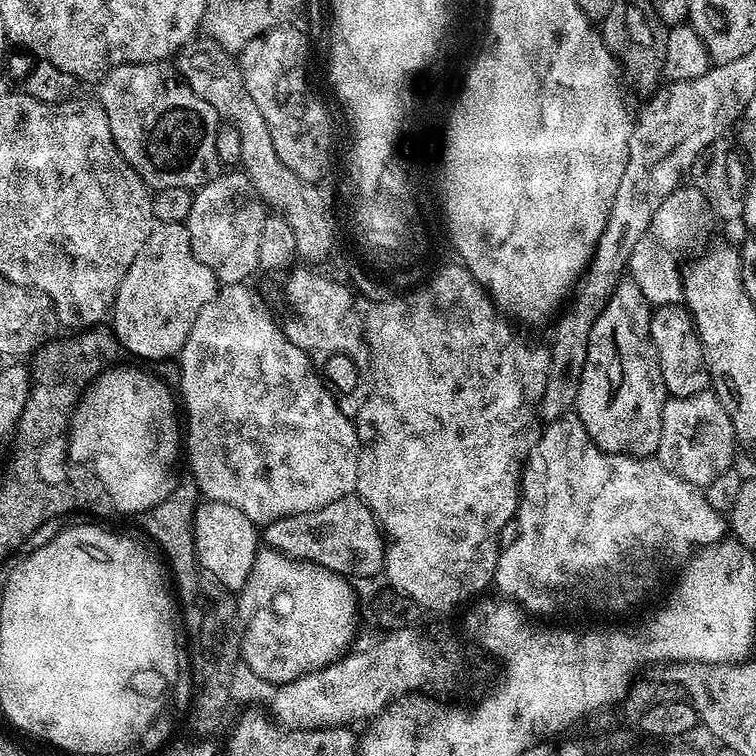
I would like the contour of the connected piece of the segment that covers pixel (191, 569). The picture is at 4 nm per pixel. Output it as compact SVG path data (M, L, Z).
M191 478L175 481L172 489L176 491L176 494L166 494L162 502L158 502L153 508L146 509L142 514L142 520L144 520L144 528L148 531L149 538L164 551L164 556L172 567L172 576L176 579L179 599L183 601L188 596L193 596L194 590L202 587L202 581L200 581L202 569L196 558L196 546L190 546L190 538L194 538L196 505L201 503L202 497L195 480Z

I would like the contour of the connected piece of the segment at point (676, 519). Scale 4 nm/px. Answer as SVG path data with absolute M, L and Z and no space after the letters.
M569 414L566 416L560 416L556 420L547 421L541 427L540 436L536 440L536 445L530 450L530 454L528 455L527 460L524 462L524 475L520 478L520 506L516 510L516 515L514 519L518 522L518 538L514 542L510 542L509 544L503 545L502 551L498 559L496 560L496 576L495 576L495 587L500 587L505 597L507 599L517 603L521 608L527 610L529 613L537 614L536 612L560 612L563 608L568 608L573 604L576 608L593 608L596 612L604 612L609 608L612 612L620 612L623 608L628 608L631 604L636 604L640 599L643 598L644 595L647 594L648 591L651 590L652 587L655 586L656 583L660 580L660 575L663 574L667 568L675 569L677 565L681 563L686 557L690 556L692 552L694 552L697 548L710 544L714 540L719 540L721 537L725 535L726 532L726 520L721 513L715 512L710 506L710 502L706 502L706 498L704 497L703 491L697 488L696 485L691 484L690 482L686 482L685 480L679 480L673 472L667 472L664 467L660 464L659 459L656 458L637 458L635 456L619 456L618 454L610 454L609 452L603 452L603 450L598 447L594 441L590 438L590 434L586 434L586 426L582 426L582 422L580 421L580 417L575 414Z

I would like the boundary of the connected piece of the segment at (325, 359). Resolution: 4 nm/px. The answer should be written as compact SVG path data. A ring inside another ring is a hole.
M300 267L287 277L289 278L288 316L292 319L292 324L285 323L283 330L290 338L290 342L294 342L298 350L302 350L312 359L321 377L341 397L342 395L348 396L351 392L355 393L359 386L359 366L350 358L356 350L354 338L356 328L353 323L352 310L349 307L348 295L336 285L321 283L320 280L315 279L309 267Z

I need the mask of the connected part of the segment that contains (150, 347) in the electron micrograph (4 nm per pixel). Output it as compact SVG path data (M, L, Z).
M153 223L150 238L142 242L142 250L138 250L130 270L126 270L126 278L122 278L122 286L118 286L120 302L112 304L110 327L125 353L133 352L149 362L175 357L184 347L194 318L217 291L218 281L210 266L202 266L194 258L187 227Z

